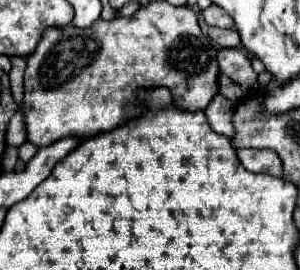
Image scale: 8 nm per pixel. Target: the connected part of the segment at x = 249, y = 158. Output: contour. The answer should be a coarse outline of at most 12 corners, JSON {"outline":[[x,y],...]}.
{"outline":[[244,148],[238,160],[254,174],[282,176],[274,150]]}

